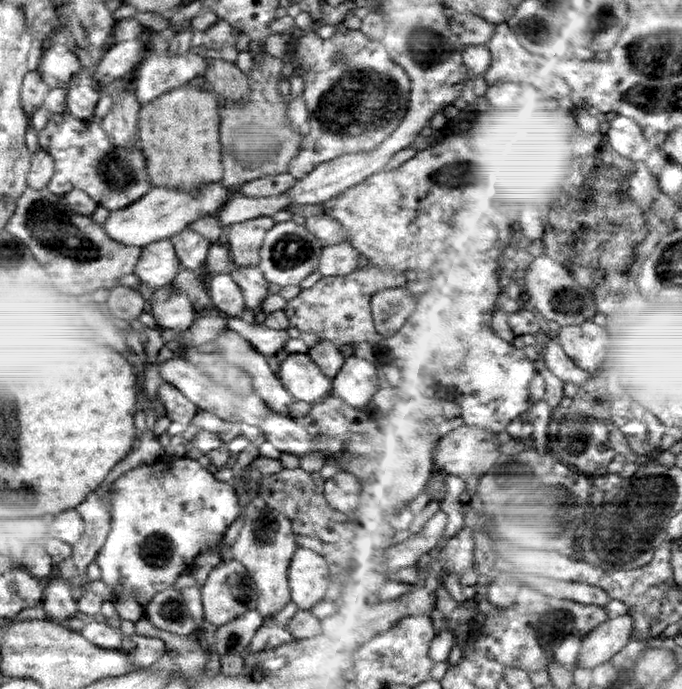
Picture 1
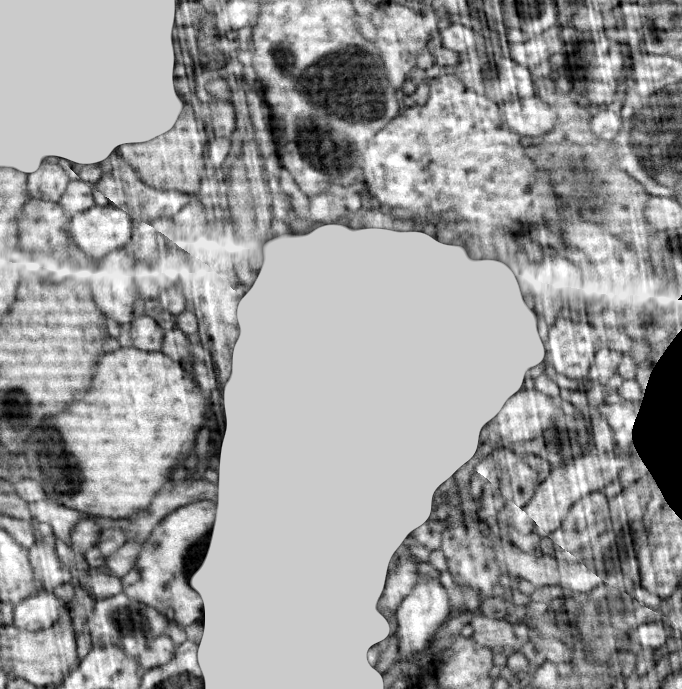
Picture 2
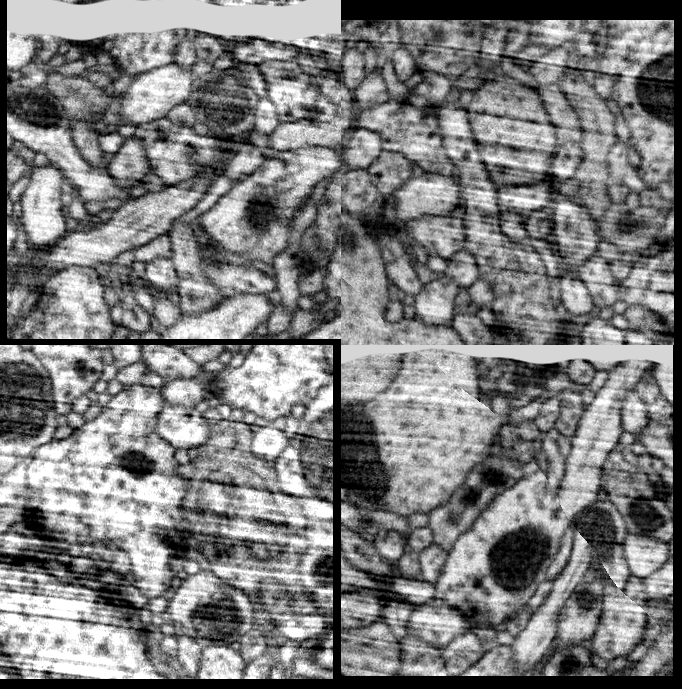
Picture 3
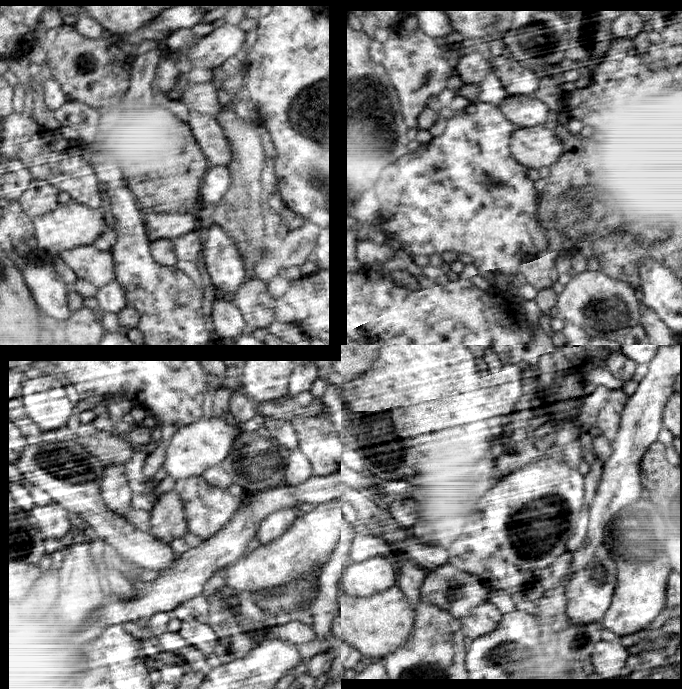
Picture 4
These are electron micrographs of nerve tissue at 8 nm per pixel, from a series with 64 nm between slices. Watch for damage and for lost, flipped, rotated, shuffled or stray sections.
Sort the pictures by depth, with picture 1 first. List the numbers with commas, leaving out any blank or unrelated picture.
1, 3, 4, 2

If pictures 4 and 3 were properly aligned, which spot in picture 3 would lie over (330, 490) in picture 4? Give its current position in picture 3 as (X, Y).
(297, 137)

